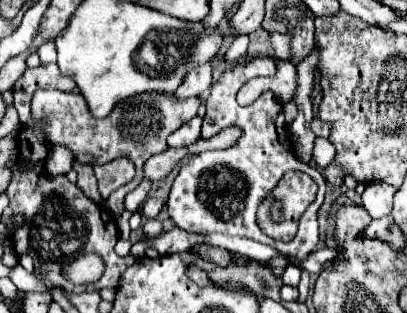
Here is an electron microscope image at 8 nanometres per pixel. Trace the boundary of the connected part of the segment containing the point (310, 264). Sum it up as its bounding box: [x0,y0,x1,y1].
[303,248,343,274]

